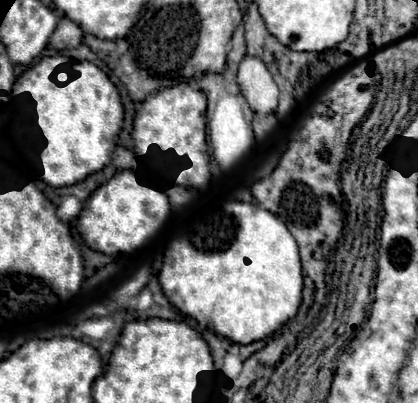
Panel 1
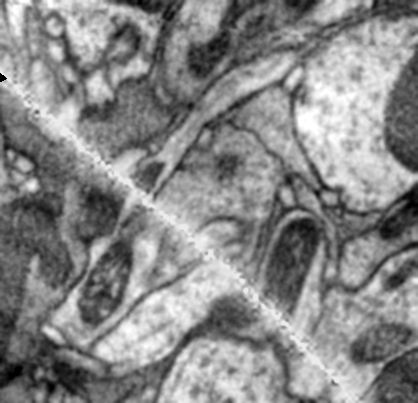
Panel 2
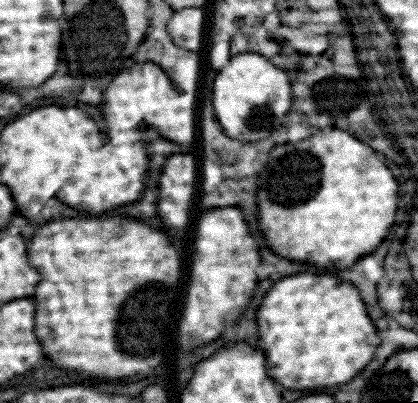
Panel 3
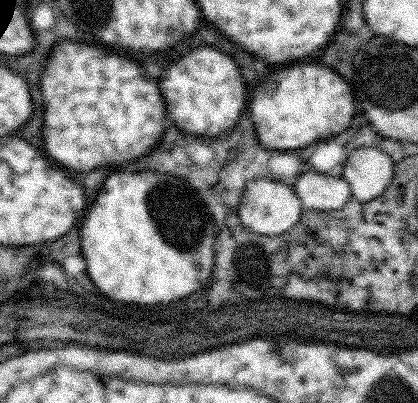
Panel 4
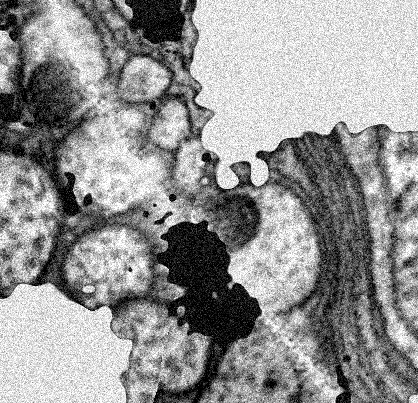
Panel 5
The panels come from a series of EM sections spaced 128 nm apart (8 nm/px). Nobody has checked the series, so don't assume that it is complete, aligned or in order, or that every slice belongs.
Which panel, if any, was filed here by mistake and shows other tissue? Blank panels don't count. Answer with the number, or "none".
2

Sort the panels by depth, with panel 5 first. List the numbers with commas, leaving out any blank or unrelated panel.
5, 4, 3, 1

